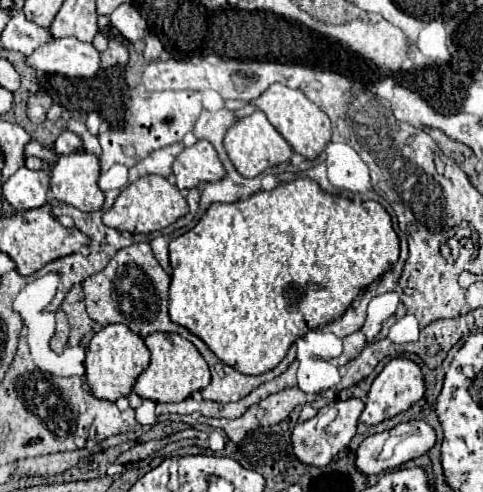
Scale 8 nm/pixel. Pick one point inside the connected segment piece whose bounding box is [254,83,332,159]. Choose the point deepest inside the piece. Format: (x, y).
(306, 128)

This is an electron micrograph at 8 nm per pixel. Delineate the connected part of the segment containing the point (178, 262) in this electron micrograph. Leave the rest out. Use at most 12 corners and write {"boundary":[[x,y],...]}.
{"boundary":[[294,179],[170,243],[170,317],[244,375],[400,255]]}

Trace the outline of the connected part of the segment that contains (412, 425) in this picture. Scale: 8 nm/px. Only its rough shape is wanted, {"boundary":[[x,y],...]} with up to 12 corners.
{"boundary":[[406,421],[366,437],[356,469],[380,475],[428,453],[436,433]]}

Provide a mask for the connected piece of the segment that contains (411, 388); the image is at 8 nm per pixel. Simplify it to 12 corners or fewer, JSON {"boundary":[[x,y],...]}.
{"boundary":[[388,361],[372,381],[360,415],[378,425],[424,395],[420,367]]}

